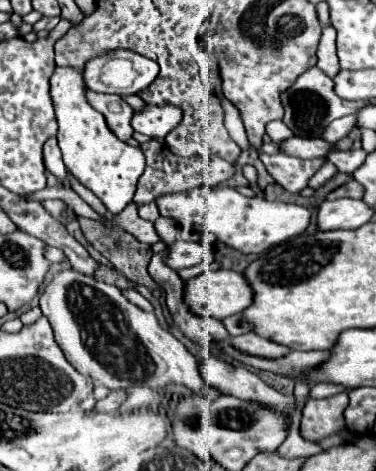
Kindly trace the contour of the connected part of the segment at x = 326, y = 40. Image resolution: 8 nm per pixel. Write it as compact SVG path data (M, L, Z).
M322 24L322 36L320 36L316 56L318 56L318 68L322 68L328 76L334 76L334 72L340 70L334 40L336 40L336 30L328 24Z

